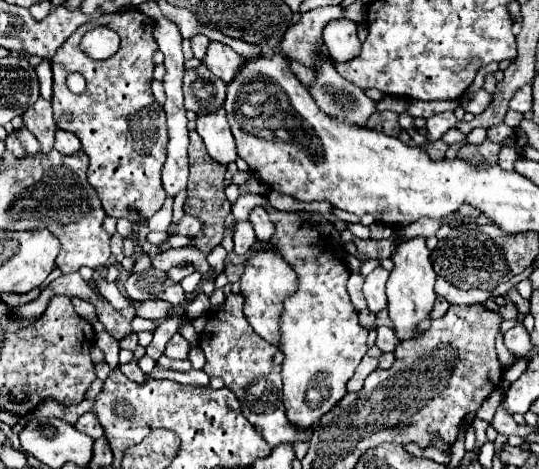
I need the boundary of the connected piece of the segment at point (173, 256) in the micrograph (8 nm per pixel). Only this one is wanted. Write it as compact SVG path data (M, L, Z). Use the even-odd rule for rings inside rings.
M193 245L179 247L179 249L167 249L153 259L153 267L161 269L161 271L167 271L171 267L183 267L183 265L191 265L199 273L209 271L209 263L207 263L205 255L199 253L199 249L195 249Z

